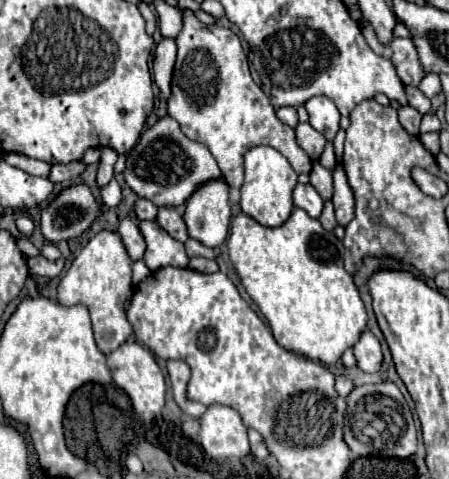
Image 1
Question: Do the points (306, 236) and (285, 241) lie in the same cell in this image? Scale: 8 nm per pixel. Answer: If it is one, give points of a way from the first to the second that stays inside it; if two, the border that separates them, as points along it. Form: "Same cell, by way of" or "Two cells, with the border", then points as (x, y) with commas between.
Same cell, by way of (294, 242)

